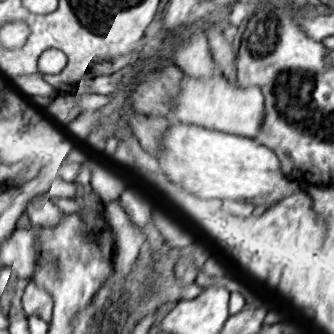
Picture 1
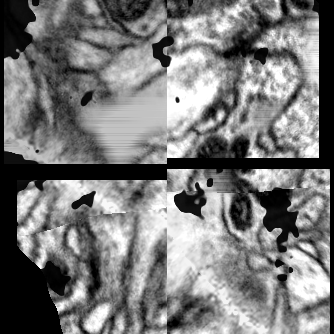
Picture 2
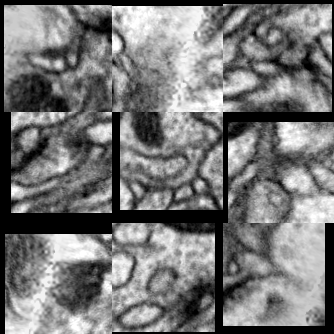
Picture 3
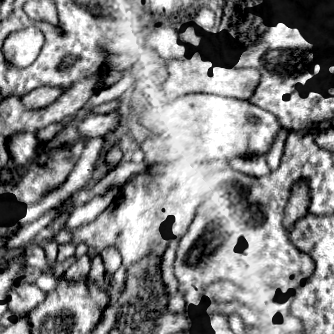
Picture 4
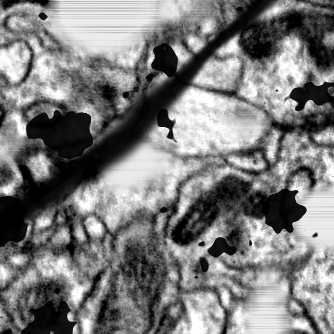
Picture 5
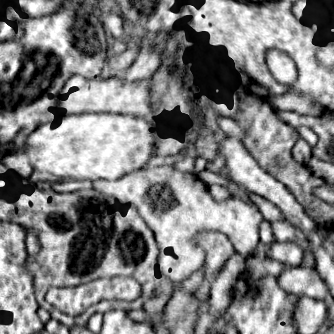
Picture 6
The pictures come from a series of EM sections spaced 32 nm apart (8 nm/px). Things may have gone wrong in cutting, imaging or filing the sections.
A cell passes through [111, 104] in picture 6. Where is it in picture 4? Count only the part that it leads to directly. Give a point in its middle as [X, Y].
[196, 75]

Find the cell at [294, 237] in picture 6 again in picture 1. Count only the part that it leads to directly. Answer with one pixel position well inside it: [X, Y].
[69, 172]

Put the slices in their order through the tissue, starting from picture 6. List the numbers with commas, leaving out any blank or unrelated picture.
6, 1, 2, 3, 4, 5

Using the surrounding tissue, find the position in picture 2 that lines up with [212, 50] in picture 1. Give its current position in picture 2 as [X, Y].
[100, 44]

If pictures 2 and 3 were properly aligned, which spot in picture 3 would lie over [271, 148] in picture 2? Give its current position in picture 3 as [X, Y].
[196, 115]

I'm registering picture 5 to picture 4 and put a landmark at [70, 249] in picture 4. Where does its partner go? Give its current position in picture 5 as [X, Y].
[47, 221]

